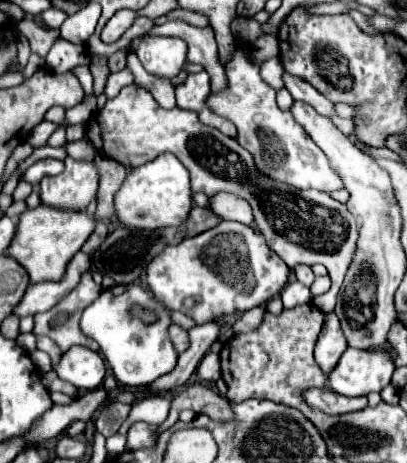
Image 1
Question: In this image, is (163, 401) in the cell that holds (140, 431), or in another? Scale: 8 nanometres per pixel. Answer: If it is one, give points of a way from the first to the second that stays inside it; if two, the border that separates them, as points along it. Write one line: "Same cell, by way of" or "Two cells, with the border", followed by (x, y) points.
Two cells, with the border (126, 434), (128, 432), (128, 429), (135, 422), (138, 421), (145, 421), (149, 424), (158, 425)

